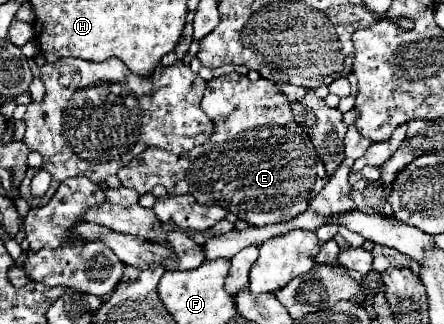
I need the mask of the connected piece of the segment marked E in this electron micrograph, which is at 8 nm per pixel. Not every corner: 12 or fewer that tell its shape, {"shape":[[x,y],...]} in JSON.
{"shape":[[228,73],[216,133],[144,149],[118,179],[192,193],[250,225],[304,213],[328,181],[290,101]]}

